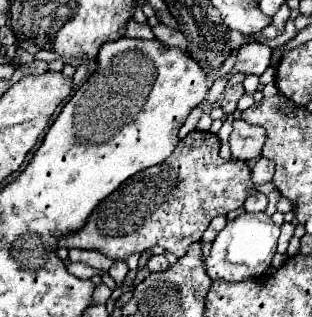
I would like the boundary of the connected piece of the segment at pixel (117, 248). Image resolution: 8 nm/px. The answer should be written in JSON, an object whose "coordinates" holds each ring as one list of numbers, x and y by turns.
{"coordinates":[[194,130,178,142,176,150,172,152,172,156,166,162,162,162,158,166,150,166,150,168,134,174,116,190,116,196,112,192,104,202,100,202,100,206,90,214,86,226,80,232,62,238,60,246,68,248,68,250,70,248,98,250,112,260,126,260,128,256,140,254,150,246,162,246,180,258,188,252,188,246,192,242,198,242,202,238,202,234,208,228,212,218,226,216,230,210,240,208,244,204,244,200,256,192,258,190,254,188,254,184,250,180,250,168,246,166,246,162,244,160,226,162,224,158,220,158,218,136,212,132]]}

